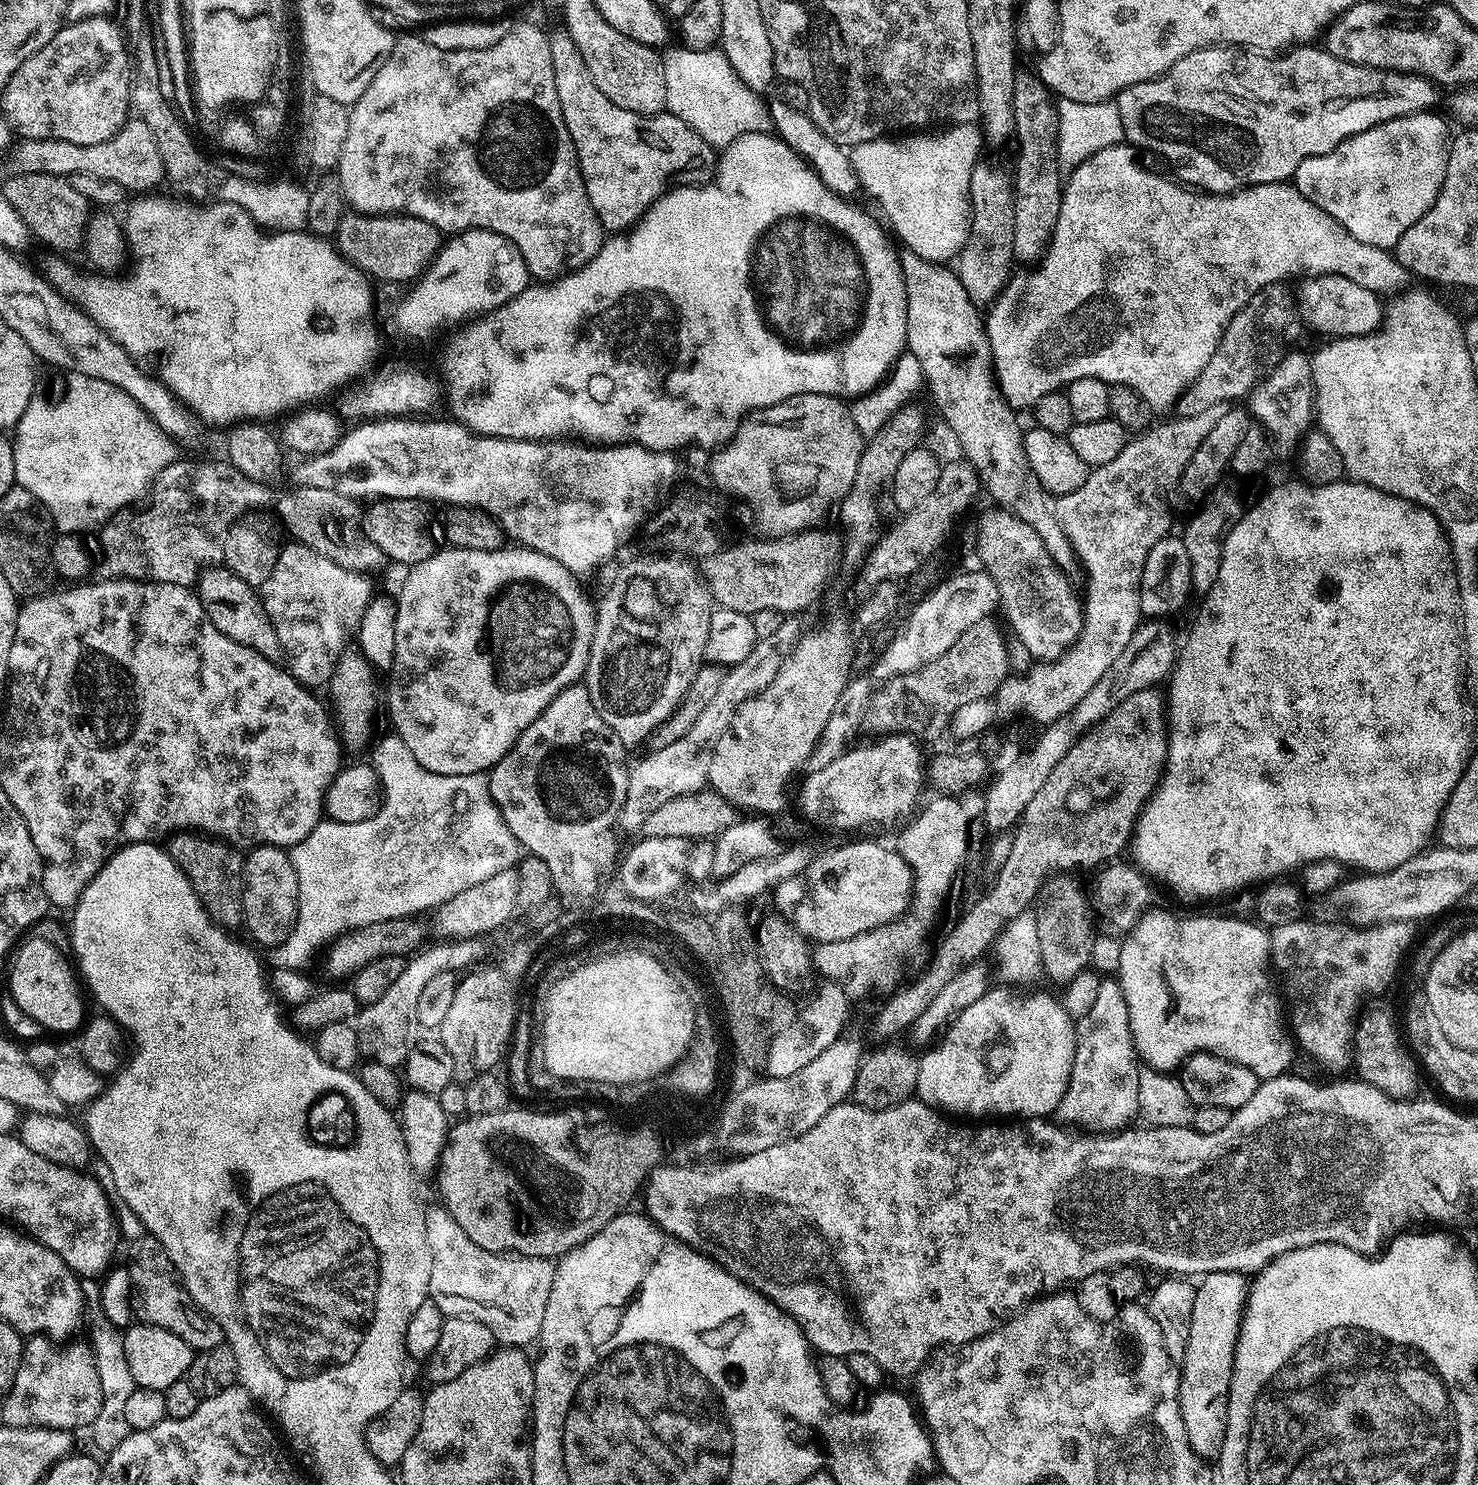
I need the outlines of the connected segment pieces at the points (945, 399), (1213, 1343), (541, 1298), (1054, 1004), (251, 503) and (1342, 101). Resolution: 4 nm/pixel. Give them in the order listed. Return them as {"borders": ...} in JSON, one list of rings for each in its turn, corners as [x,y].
{"borders":[[[[907,250],[901,251],[899,257],[900,273],[906,286],[906,348],[910,355],[918,358],[924,375],[923,383],[926,386],[928,384],[932,390],[937,410],[952,427],[965,458],[972,463],[972,468],[980,475],[985,490],[992,495],[992,500],[996,503],[993,505],[1026,522],[1026,526],[1030,526],[1030,530],[1038,534],[1042,546],[1046,546],[1046,554],[1050,554],[1050,558],[1056,563],[1058,570],[1062,570],[1064,577],[1071,580],[1073,585],[1083,585],[1086,573],[1080,565],[1074,546],[1070,546],[1070,538],[1066,538],[1058,522],[1053,497],[1049,496],[1038,482],[1038,478],[1034,478],[1034,474],[1028,469],[1024,432],[1016,421],[1017,413],[1009,407],[996,387],[996,376],[992,370],[992,351],[988,346],[986,320],[981,309],[971,300],[969,294],[966,294],[956,272],[947,263],[927,260]]],[[[1209,1272],[1196,1284],[1194,1315],[1190,1318],[1190,1342],[1186,1342],[1186,1354],[1179,1365],[1180,1413],[1182,1426],[1186,1426],[1186,1438],[1190,1438],[1190,1446],[1206,1462],[1215,1461],[1222,1450],[1222,1442],[1226,1442],[1230,1382],[1249,1293],[1250,1280],[1243,1272]]],[[[442,1206],[429,1207],[425,1211],[426,1240],[430,1242],[432,1265],[430,1266],[430,1282],[428,1295],[442,1309],[445,1317],[469,1316],[485,1324],[501,1345],[524,1348],[528,1344],[535,1345],[540,1338],[542,1318],[546,1314],[546,1302],[550,1298],[550,1290],[554,1286],[556,1264],[542,1256],[517,1256],[482,1250],[470,1238],[466,1238],[466,1230],[454,1222],[454,1218]]],[[[996,986],[989,987],[986,994],[982,994],[982,998],[978,998],[978,1002],[974,1002],[974,1006],[966,1006],[966,1010],[962,1010],[962,1014],[958,1014],[956,1019],[948,1025],[946,1031],[939,1037],[940,1040],[928,1053],[923,1053],[920,1056],[920,1065],[918,1066],[918,1082],[916,1083],[915,1095],[924,1104],[929,1104],[931,1108],[939,1110],[941,1113],[947,1114],[952,1118],[968,1118],[964,1116],[984,1116],[980,1118],[1048,1118],[1055,1113],[1056,1108],[1062,1102],[1062,1094],[1066,1094],[1068,1089],[1068,1083],[1070,1082],[1070,1070],[1074,1066],[1074,1050],[1076,1049],[1076,1025],[1073,1017],[1068,1017],[1068,1012],[1055,1000],[1052,996],[1047,996],[1044,992],[1034,992],[1038,990],[1013,990],[1011,987],[1004,986],[1006,988],[996,988]]],[[[177,458],[170,466],[166,466],[166,470],[162,470],[162,474],[158,474],[158,478],[152,484],[143,503],[139,506],[124,508],[118,514],[114,514],[112,519],[99,529],[98,535],[100,535],[100,544],[112,556],[118,555],[119,552],[128,552],[128,568],[132,571],[129,573],[131,579],[135,581],[177,584],[183,588],[192,588],[193,585],[200,580],[205,570],[212,570],[224,564],[224,540],[228,537],[228,532],[249,514],[255,513],[257,510],[264,510],[264,507],[272,500],[272,492],[268,488],[271,487],[269,487],[267,483],[246,478],[246,474],[242,474],[234,465],[227,462],[211,464],[208,460],[184,460],[184,458]]],[[[1221,46],[1219,48],[1203,48],[1197,52],[1186,54],[1186,58],[1174,62],[1174,66],[1170,66],[1170,70],[1166,70],[1164,75],[1156,77],[1155,80],[1138,82],[1114,97],[1116,109],[1122,118],[1125,141],[1137,149],[1143,150],[1145,148],[1146,151],[1161,156],[1172,167],[1173,173],[1171,172],[1171,175],[1181,185],[1192,190],[1199,190],[1204,194],[1227,194],[1239,192],[1241,188],[1250,188],[1253,184],[1278,184],[1291,181],[1295,177],[1298,166],[1302,166],[1302,162],[1306,162],[1306,158],[1330,154],[1330,150],[1334,150],[1346,138],[1350,138],[1362,130],[1370,130],[1387,120],[1397,120],[1419,112],[1432,112],[1435,109],[1435,104],[1440,100],[1441,89],[1424,76],[1416,76],[1412,72],[1387,72],[1381,68],[1358,66],[1349,60],[1334,58],[1334,54],[1330,54],[1323,47],[1312,47],[1316,46],[1296,46],[1283,54],[1265,54],[1239,46]]]]}

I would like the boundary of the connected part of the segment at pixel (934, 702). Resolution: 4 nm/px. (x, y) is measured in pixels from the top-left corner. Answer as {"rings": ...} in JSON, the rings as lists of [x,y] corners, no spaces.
{"rings":[[[987,618],[974,622],[950,650],[934,662],[913,673],[883,681],[868,709],[867,727],[872,727],[876,734],[908,733],[926,742],[944,731],[947,733],[962,706],[994,694],[1001,682],[1010,676],[1008,644],[1004,641],[1003,630],[994,621]]]}

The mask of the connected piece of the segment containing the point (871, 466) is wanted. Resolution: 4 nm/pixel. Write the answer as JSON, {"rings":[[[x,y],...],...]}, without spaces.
{"rings":[[[908,402],[895,412],[887,422],[864,445],[862,458],[858,462],[858,474],[854,474],[852,488],[838,505],[838,512],[848,516],[848,524],[856,532],[868,532],[876,524],[876,504],[872,499],[891,489],[894,474],[902,463],[902,458],[910,450],[921,447],[924,436],[924,412],[914,402]]]}

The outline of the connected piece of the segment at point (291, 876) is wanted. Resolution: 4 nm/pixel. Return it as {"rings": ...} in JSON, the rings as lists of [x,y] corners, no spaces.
{"rings":[[[257,844],[244,856],[244,923],[261,949],[277,948],[290,934],[298,914],[298,874],[291,855],[273,844]]]}

